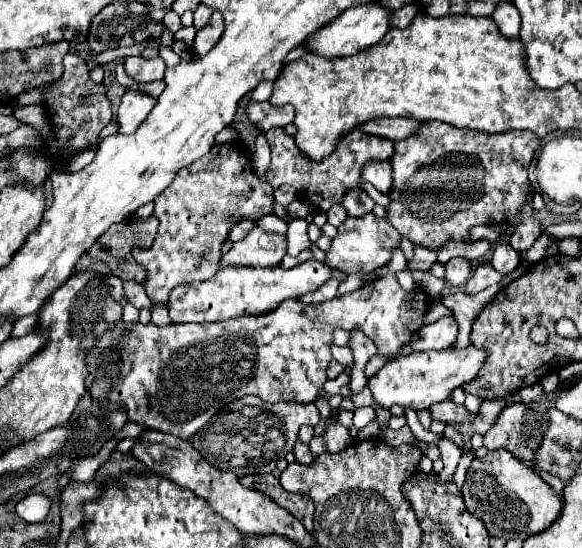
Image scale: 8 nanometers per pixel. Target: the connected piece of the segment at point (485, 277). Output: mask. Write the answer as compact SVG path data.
M480 262L480 264L474 268L472 278L468 280L464 292L468 292L468 294L478 294L480 290L484 290L484 288L488 288L488 286L494 286L494 284L500 284L502 280L504 280L504 276L500 276L490 262Z

